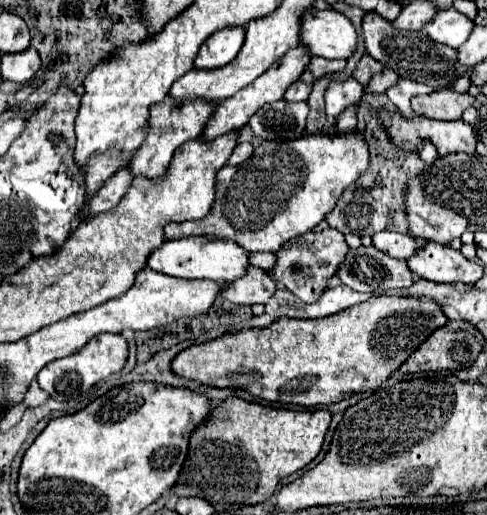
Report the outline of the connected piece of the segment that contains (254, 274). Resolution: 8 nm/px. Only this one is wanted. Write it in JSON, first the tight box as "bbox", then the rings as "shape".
{"bbox":[224,268,276,304],"shape":[[[248,268],[248,274],[242,276],[236,282],[230,282],[230,286],[224,290],[224,298],[234,304],[266,304],[270,296],[276,292],[276,282],[272,276],[262,268]]]}

